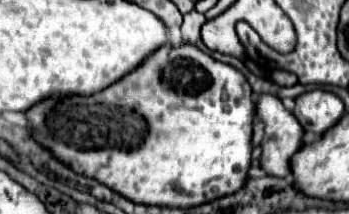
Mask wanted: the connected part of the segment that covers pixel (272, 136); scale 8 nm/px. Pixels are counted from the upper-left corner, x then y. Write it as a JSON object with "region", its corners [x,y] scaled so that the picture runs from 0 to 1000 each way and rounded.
{"region":[[[745,444],[734,463],[734,537],[756,565],[756,650],[745,668],[751,687],[745,780],[762,799],[762,818],[779,818],[779,827],[831,818],[831,734],[860,696],[865,631],[871,631],[860,575],[848,575],[842,537],[785,444]]]}

